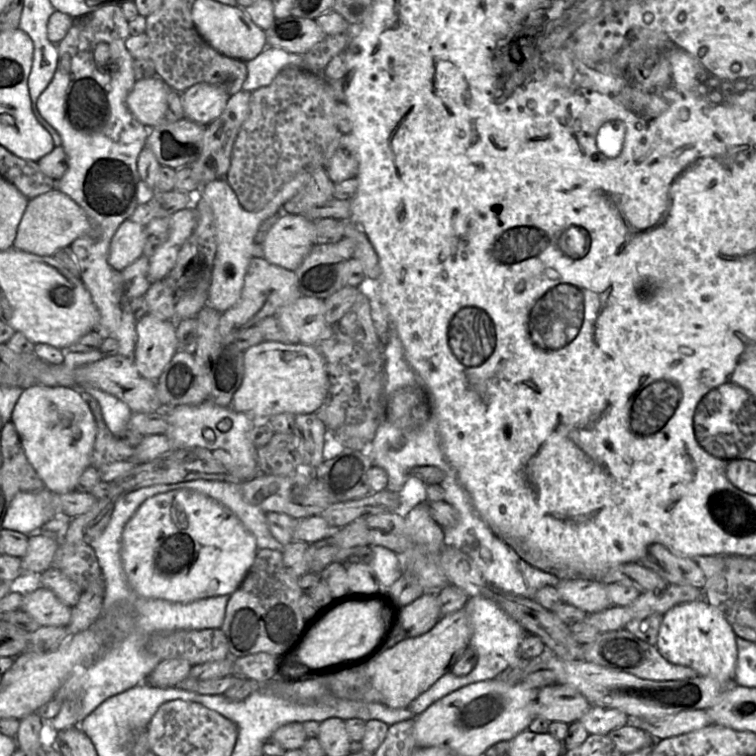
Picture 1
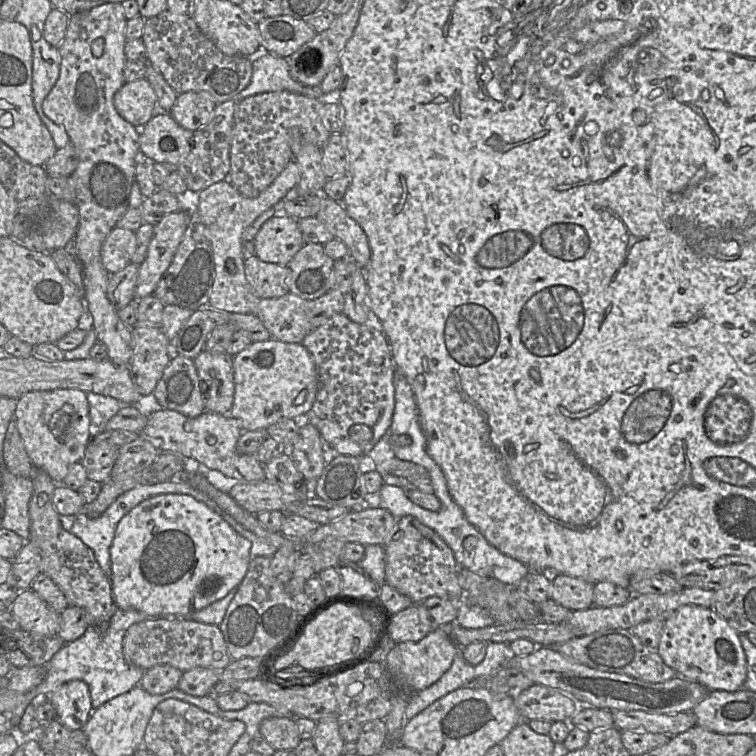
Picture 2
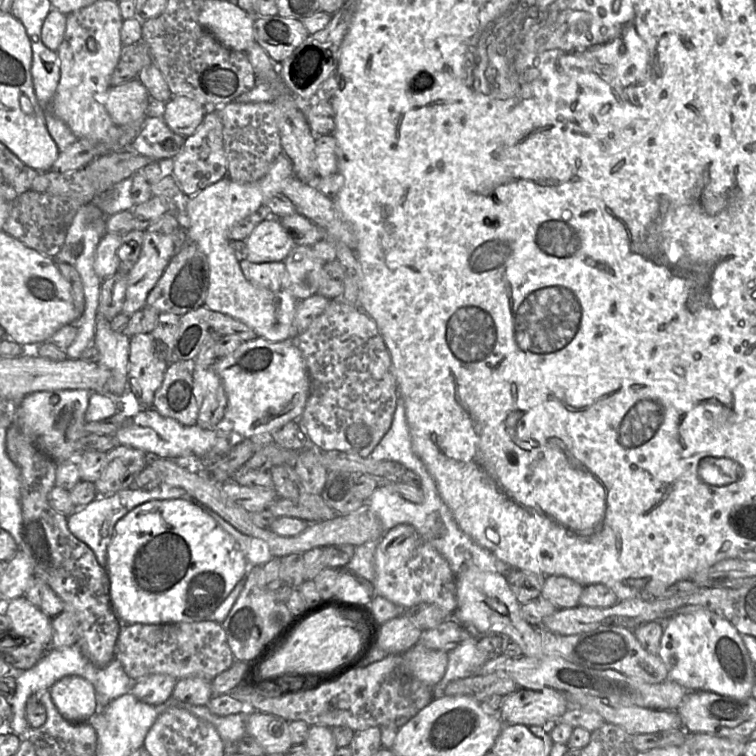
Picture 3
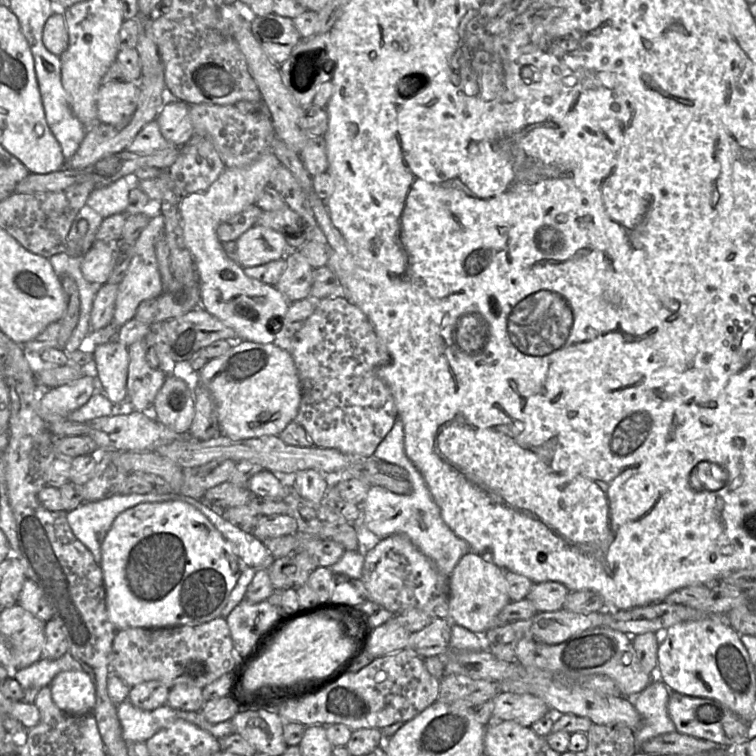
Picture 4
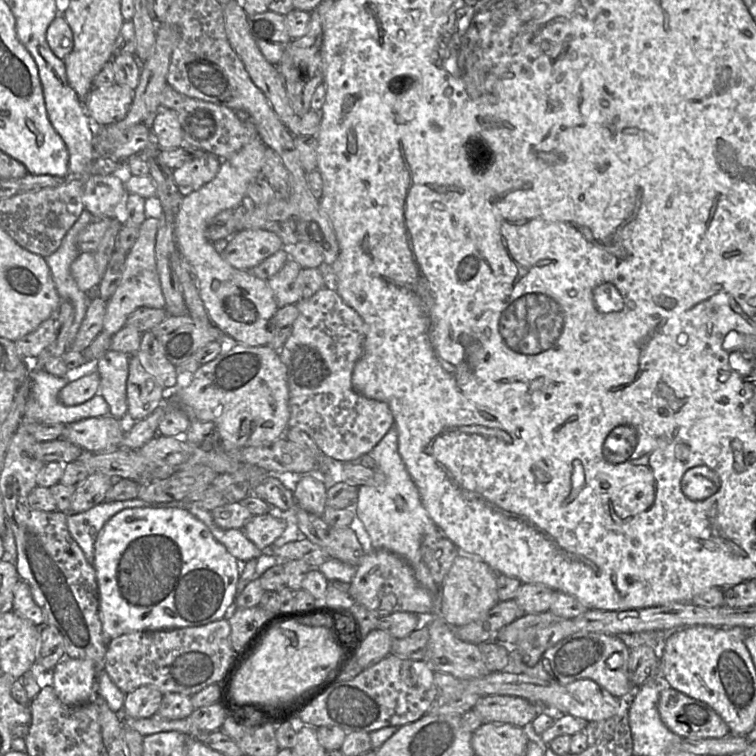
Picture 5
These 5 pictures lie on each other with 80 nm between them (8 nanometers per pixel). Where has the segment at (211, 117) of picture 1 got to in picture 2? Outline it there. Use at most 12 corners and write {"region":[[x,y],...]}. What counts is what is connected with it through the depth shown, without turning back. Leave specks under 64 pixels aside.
{"region":[[205,91],[178,94],[169,114],[195,132],[217,103]]}

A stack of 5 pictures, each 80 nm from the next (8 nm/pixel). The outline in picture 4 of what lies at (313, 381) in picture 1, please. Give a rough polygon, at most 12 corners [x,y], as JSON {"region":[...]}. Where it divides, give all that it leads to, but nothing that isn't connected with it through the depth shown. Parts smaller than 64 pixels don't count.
{"region":[[245,340],[195,377],[220,433],[278,436],[301,384],[285,344]]}

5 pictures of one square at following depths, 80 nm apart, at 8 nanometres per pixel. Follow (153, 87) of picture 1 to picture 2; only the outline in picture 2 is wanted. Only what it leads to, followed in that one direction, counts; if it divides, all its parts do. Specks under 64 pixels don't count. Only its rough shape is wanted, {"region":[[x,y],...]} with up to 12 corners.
{"region":[[145,78],[124,83],[113,101],[139,129],[159,111]]}

